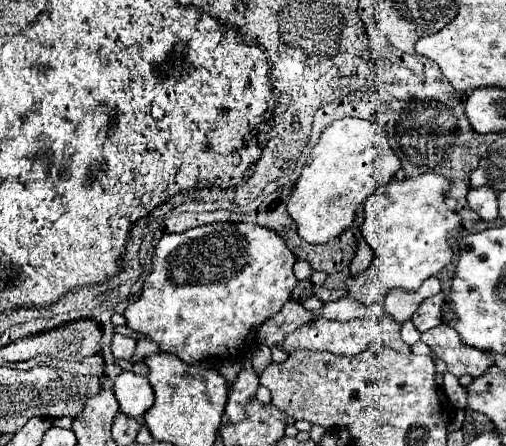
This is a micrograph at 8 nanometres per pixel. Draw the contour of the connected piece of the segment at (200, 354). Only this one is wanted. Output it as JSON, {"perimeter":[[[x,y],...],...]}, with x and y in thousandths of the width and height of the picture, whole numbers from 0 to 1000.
{"perimeter":[[[413,502],[413,507],[389,507],[389,511],[374,511],[366,520],[346,520],[346,525],[326,525],[302,565],[302,605],[298,614],[287,623],[283,632],[283,655],[279,664],[259,677],[247,695],[247,717],[251,731],[275,749],[287,749],[294,762],[310,767],[318,789],[334,789],[346,794],[354,807],[370,812],[370,816],[385,816],[385,812],[401,812],[409,803],[433,803],[433,807],[476,807],[484,798],[484,789],[472,789],[476,780],[492,776],[504,767],[504,749],[516,735],[516,726],[540,709],[543,700],[551,700],[559,691],[563,677],[571,677],[571,664],[579,655],[579,646],[587,641],[587,628],[579,619],[579,592],[587,587],[583,574],[575,570],[575,561],[559,547],[559,538],[551,538],[551,529],[543,529],[540,520],[532,520],[532,511],[512,511],[508,502]]]}

